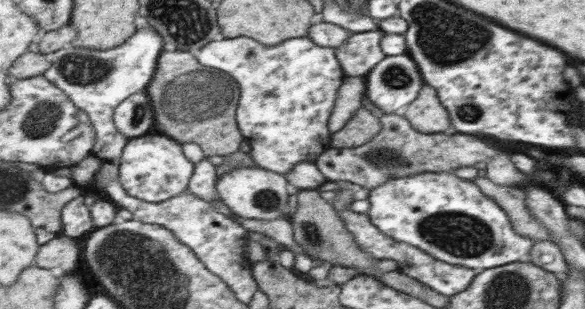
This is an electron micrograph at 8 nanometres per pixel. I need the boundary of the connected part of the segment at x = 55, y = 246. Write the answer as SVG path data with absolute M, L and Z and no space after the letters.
M63 234L42 245L35 264L43 269L61 268L65 272L77 270L81 262L81 248L75 240L76 238Z

